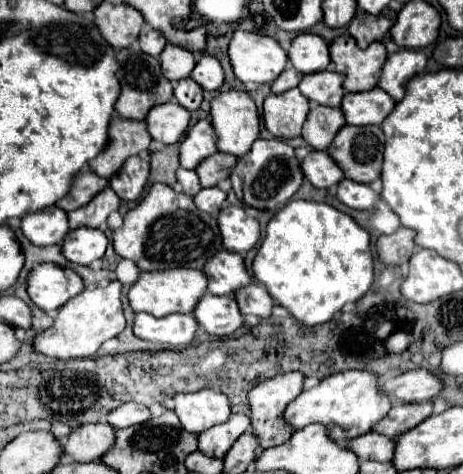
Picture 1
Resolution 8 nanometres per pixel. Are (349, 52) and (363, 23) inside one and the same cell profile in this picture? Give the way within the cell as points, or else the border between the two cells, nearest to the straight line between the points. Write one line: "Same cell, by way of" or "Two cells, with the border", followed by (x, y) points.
Two cells, with the border (350, 34), (353, 36), (353, 39), (355, 39), (356, 44), (361, 49), (366, 49), (373, 41), (382, 42)

